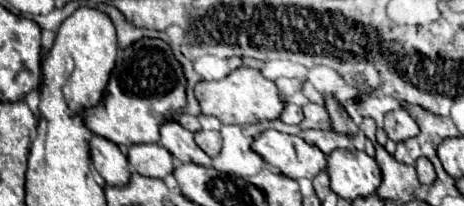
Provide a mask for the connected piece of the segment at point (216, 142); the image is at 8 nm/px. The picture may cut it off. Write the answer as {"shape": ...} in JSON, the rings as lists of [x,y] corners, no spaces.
{"shape":[[[199,130],[195,134],[197,144],[201,144],[201,148],[205,148],[205,152],[209,152],[211,158],[215,158],[221,152],[221,134],[219,132],[207,132],[207,130]]]}

